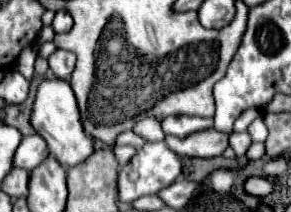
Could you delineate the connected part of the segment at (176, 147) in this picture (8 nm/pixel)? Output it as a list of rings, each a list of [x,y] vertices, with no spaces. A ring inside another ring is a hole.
[[[204,129],[202,133],[192,133],[184,139],[168,135],[164,143],[180,157],[218,157],[228,147],[228,135],[218,133],[216,129]]]

